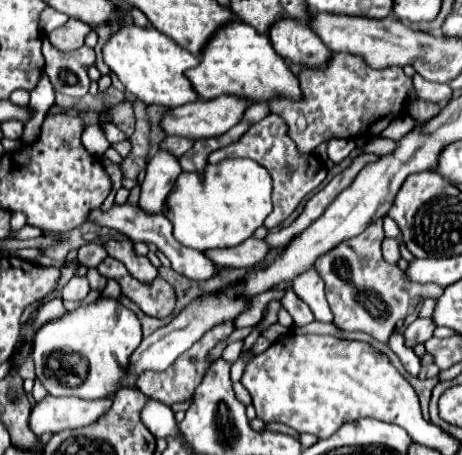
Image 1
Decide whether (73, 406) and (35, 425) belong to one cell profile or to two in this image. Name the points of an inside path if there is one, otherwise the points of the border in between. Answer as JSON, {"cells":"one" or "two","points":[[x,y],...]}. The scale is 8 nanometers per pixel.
{"cells":"one","points":[[56,403]]}

